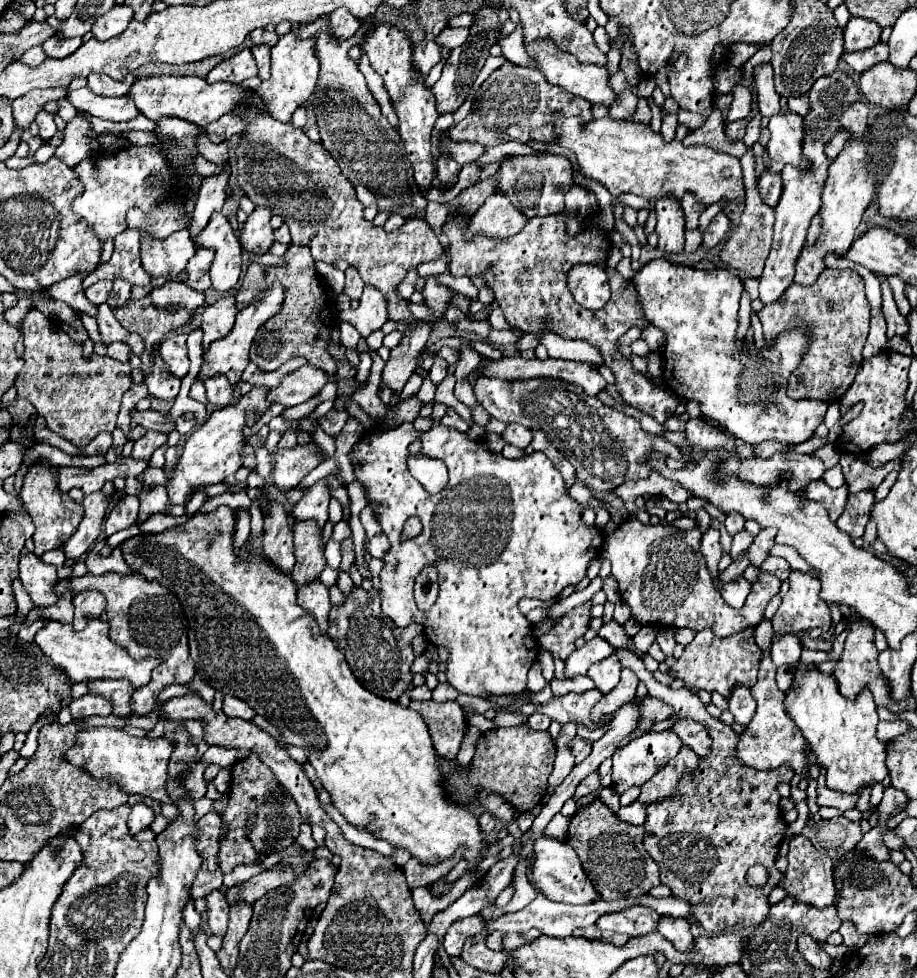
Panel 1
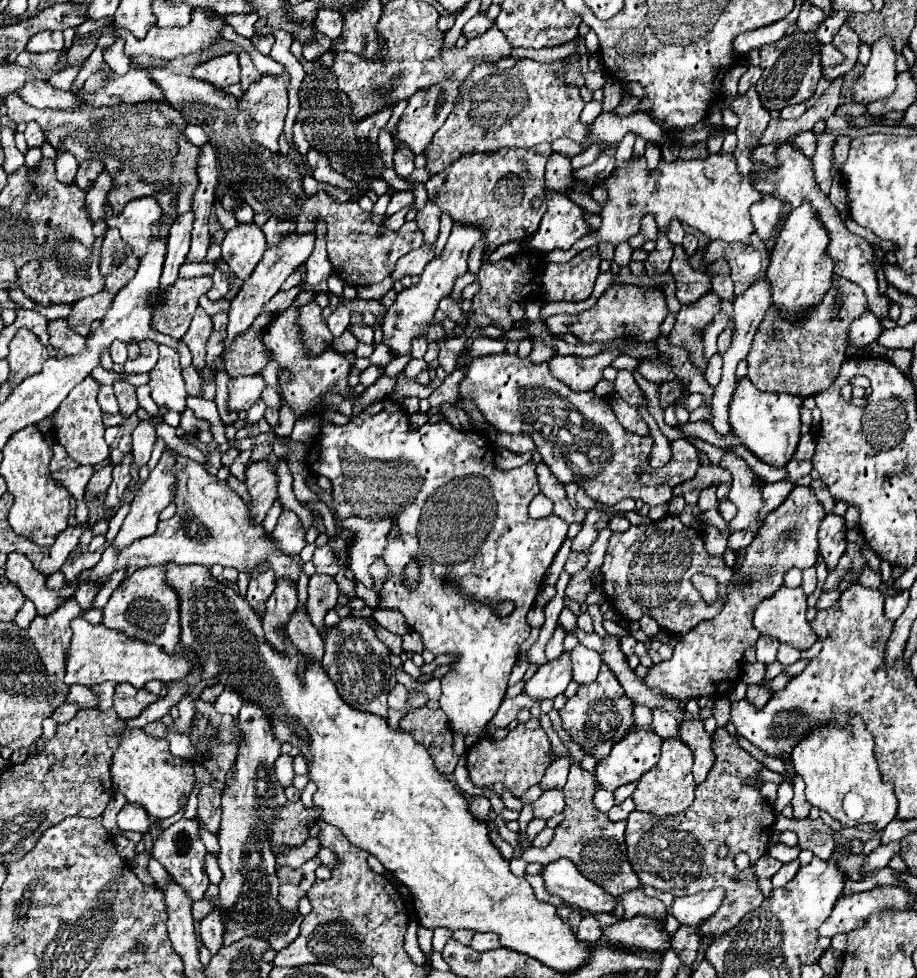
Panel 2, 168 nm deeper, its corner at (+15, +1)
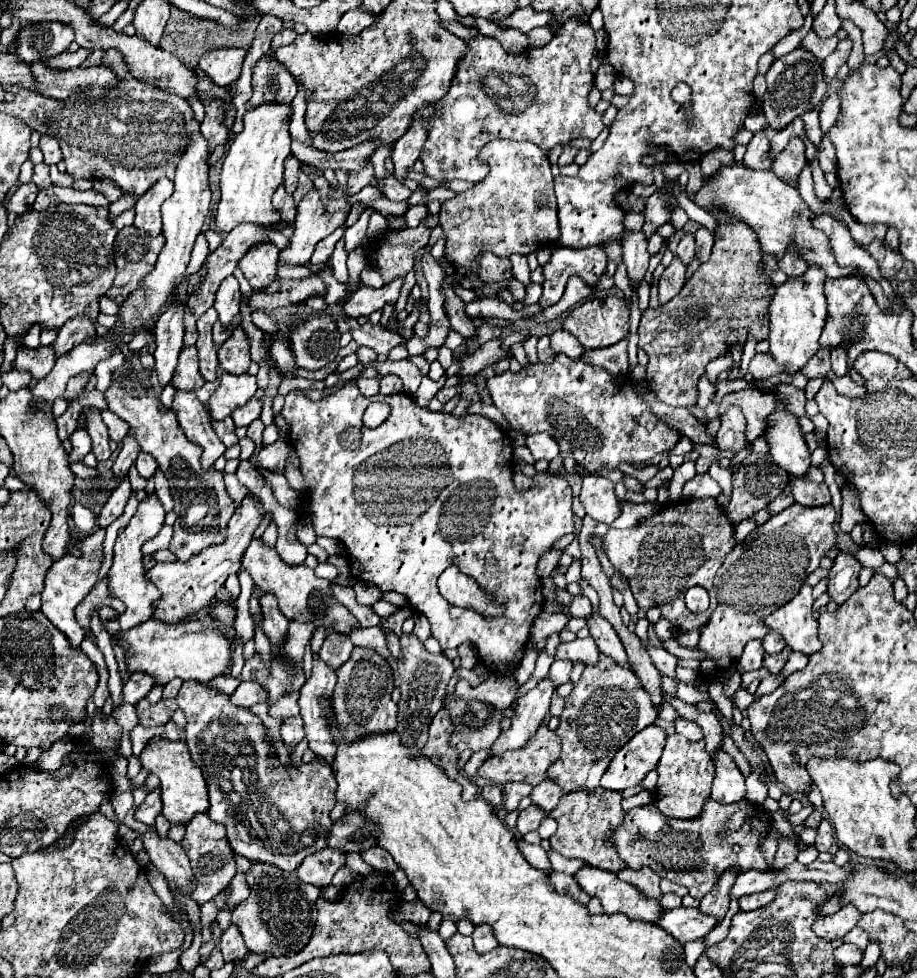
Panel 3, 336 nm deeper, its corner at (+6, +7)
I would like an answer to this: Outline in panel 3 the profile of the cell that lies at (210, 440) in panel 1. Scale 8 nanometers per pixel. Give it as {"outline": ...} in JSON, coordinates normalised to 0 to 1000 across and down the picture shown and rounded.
{"outline":[[[161,505],[148,526],[144,528],[142,536],[137,538],[137,542],[126,550],[126,558],[124,558],[124,577],[118,585],[118,591],[120,591],[120,603],[126,611],[131,611],[137,620],[137,624],[126,632],[131,636],[133,642],[144,642],[148,638],[155,638],[159,636],[164,630],[166,630],[166,616],[172,611],[172,603],[168,601],[168,597],[164,597],[159,591],[157,591],[157,579],[155,579],[155,556],[164,550],[168,550],[179,538],[179,530],[177,530],[177,515],[172,511],[170,505]]]}

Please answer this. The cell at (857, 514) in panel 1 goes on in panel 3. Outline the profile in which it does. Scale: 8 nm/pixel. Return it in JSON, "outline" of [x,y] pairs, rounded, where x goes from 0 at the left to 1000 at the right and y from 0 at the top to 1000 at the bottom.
{"outline":[[[914,564],[909,571],[909,579],[905,583],[903,607],[912,618],[918,618],[927,611],[927,607],[936,601],[936,585],[940,577],[927,564]]]}

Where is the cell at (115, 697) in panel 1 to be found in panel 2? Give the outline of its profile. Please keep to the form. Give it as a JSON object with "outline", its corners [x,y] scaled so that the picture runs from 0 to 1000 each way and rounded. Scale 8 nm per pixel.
{"outline":[[[130,699],[125,706],[125,726],[132,736],[143,736],[149,734],[162,720],[171,718],[173,712],[160,708],[158,703],[149,706],[141,699]]]}

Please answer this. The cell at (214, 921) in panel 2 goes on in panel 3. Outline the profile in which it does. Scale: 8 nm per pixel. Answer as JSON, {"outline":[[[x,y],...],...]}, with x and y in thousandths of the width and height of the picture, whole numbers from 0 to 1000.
{"outline":[[[251,945],[242,957],[240,957],[240,973],[244,975],[246,984],[255,984],[260,980],[266,980],[268,975],[268,965],[264,961],[264,955],[260,953],[260,949],[255,945]]]}

